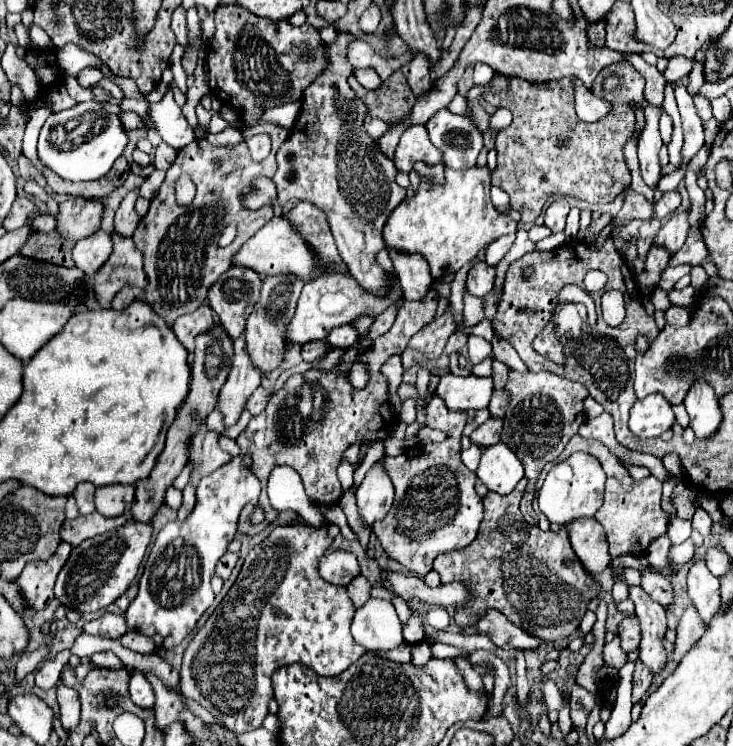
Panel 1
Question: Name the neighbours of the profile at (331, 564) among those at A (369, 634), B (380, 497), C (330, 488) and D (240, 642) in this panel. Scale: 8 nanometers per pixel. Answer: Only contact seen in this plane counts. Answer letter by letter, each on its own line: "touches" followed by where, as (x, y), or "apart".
A: apart
B: apart
C: apart
D: touches (323, 577)

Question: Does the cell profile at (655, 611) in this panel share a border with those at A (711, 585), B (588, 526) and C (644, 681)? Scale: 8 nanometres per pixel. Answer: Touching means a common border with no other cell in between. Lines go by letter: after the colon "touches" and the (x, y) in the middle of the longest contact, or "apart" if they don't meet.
A: apart
B: apart
C: touches (646, 666)

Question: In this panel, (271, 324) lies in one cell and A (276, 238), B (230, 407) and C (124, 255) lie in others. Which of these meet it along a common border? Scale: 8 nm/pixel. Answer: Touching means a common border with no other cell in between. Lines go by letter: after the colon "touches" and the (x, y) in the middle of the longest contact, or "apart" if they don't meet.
A: touches (288, 275)
B: touches (250, 358)
C: apart

